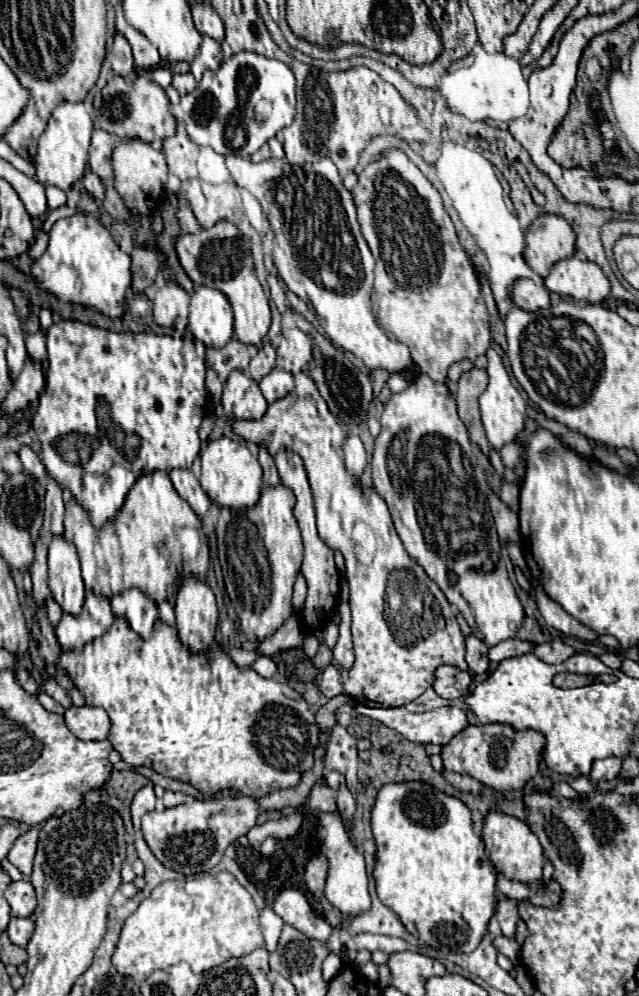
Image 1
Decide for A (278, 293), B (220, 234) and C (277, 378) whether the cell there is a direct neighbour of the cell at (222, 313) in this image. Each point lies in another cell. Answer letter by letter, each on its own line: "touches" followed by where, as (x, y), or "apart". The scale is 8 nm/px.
A: apart
B: touches (228, 302)
C: apart

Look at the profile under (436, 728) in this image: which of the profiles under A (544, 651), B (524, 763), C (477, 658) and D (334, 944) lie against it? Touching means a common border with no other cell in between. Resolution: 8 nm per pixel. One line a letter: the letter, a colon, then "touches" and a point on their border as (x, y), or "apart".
A: apart
B: touches (455, 736)
C: apart
D: apart

